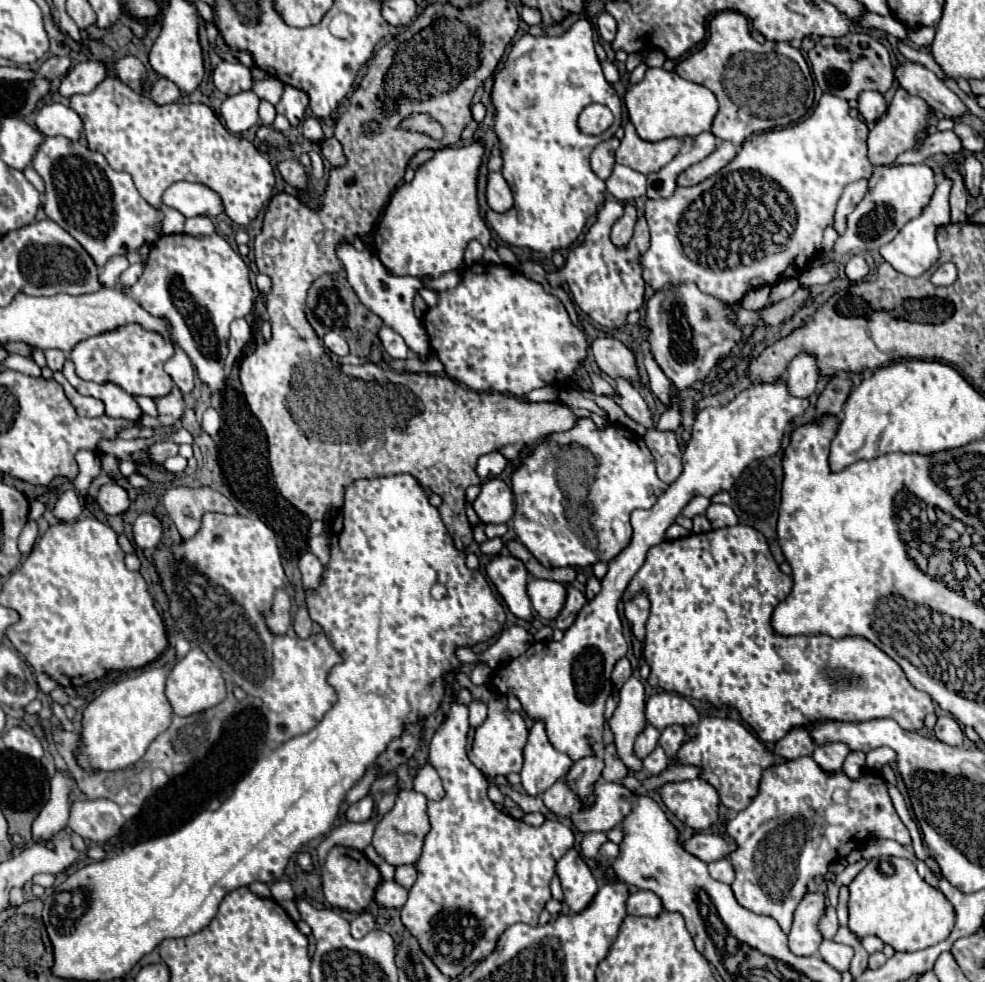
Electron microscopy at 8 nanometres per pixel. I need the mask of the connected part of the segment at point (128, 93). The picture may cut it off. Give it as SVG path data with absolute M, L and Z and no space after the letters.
M111 76L93 92L69 100L85 124L89 148L99 150L113 170L129 172L139 194L153 206L161 206L161 196L173 182L201 182L221 196L225 214L235 224L247 226L271 198L275 174L269 160L249 140L229 134L205 104L159 106Z

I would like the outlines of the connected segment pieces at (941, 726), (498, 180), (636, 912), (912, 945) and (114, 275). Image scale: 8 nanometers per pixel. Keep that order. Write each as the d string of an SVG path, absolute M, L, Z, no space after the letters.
M943 716L943 718L937 718L937 724L935 724L935 736L937 740L949 744L949 746L961 746L963 740L965 740L965 734L963 730L959 728L957 720L951 718L951 716Z
M495 172L489 174L487 202L489 202L491 210L497 214L505 214L513 208L513 204L515 204L513 194L511 194L511 190L509 190L509 186L501 174L495 174Z
M635 890L627 900L627 914L633 916L657 916L661 910L661 898L649 890Z
M873 858L869 860L869 864L855 876L855 880L849 884L849 928L859 936L867 936L867 934L875 934L879 936L885 944L893 946L897 952L913 952L913 950L921 950L927 946L933 946L941 940L945 940L955 924L955 908L953 904L947 900L947 896L933 888L931 884L927 884L913 860L909 858Z
M115 256L113 260L109 260L109 264L105 264L103 272L99 274L99 282L107 288L115 288L119 286L119 276L123 270L127 270L129 262L125 256Z

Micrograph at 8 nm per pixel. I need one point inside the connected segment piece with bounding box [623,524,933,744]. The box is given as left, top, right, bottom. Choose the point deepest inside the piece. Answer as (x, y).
(709, 636)

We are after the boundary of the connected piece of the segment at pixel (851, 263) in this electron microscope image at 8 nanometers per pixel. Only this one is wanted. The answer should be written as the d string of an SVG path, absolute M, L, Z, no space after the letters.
M853 254L845 262L845 274L851 282L859 282L869 274L869 264L863 254Z

